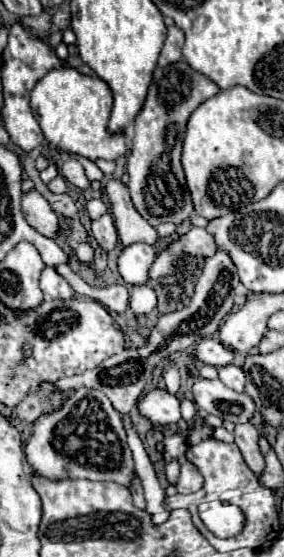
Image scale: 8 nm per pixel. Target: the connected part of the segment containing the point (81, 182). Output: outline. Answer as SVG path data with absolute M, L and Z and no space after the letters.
M67 158L67 160L63 162L63 166L61 166L61 176L63 176L67 182L75 184L77 188L81 188L81 190L91 190L91 180L85 176L81 164L79 164L75 158Z

